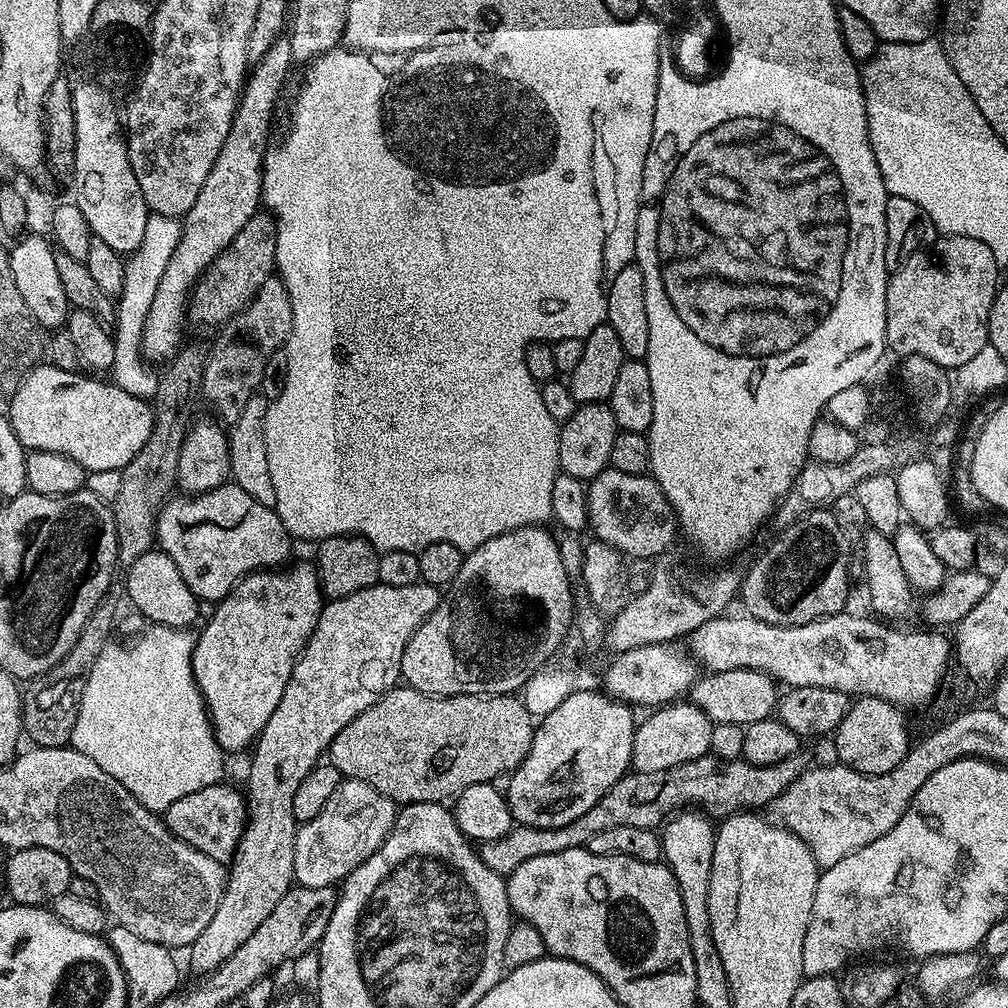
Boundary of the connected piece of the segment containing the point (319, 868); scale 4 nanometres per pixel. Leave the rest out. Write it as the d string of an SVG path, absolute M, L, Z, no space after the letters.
M344 778L339 782L341 784L317 810L316 817L305 824L303 821L296 829L292 874L299 887L339 885L344 877L383 846L384 839L396 825L398 805L393 800L361 780Z

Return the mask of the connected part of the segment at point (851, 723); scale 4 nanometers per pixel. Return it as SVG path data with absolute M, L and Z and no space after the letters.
M862 696L853 699L848 705L846 718L834 733L836 757L839 763L867 776L886 774L894 770L908 757L910 739L908 724L899 707L877 696Z

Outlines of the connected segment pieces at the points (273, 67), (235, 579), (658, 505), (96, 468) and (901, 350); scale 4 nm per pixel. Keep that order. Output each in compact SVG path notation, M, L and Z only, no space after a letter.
M288 38L274 42L263 59L257 61L241 93L230 134L220 151L218 162L214 164L210 178L206 178L194 206L182 217L180 241L162 272L162 282L158 282L158 294L154 294L150 314L146 314L146 330L142 334L140 349L144 351L145 360L153 365L160 366L171 361L181 347L180 335L184 332L190 297L200 275L212 265L218 254L222 254L222 250L226 250L226 246L230 246L230 242L234 242L238 230L242 230L242 226L246 226L246 222L261 211L264 157L270 147L268 139L272 136L272 119L276 116L276 103L292 67L292 41Z
M229 482L200 496L176 494L156 513L156 544L178 566L178 574L195 594L197 601L219 602L232 593L233 588L251 572L276 570L292 552L293 537L278 518L275 507L255 501L239 485Z
M611 466L600 472L593 480L587 481L587 502L588 502L588 524L595 539L604 544L609 544L616 549L621 557L633 556L636 560L648 560L659 558L669 551L672 539L678 536L678 525L676 515L668 499L664 496L664 491L658 486L658 482L653 480L651 475L645 474L622 474L622 470L614 470Z
M51 362L37 364L11 393L12 405L6 409L8 421L25 449L66 454L88 474L119 473L146 446L156 421L153 405L126 394L107 379L79 374L58 369Z
M940 236L931 248L915 252L901 268L889 275L886 286L885 345L897 352L897 357L921 356L930 358L945 370L955 370L962 362L970 362L978 350L989 347L987 319L1001 283L1001 265L994 262L994 254L978 238Z

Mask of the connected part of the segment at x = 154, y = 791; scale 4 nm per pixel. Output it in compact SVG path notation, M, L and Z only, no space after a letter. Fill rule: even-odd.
M158 624L148 626L148 629L133 644L116 643L109 642L106 645L102 654L98 654L98 662L94 662L94 666L90 670L90 678L86 682L84 693L80 699L80 709L78 718L74 722L70 744L82 754L86 754L86 758L90 758L90 762L98 762L98 766L102 766L102 770L106 770L106 774L110 774L110 778L122 782L122 786L126 786L126 790L130 790L130 794L134 794L136 801L142 806L146 806L146 810L162 814L170 805L178 802L178 798L186 798L186 794L194 794L194 790L214 786L225 779L224 759L226 759L226 753L216 741L216 733L212 730L208 707L204 705L204 695L200 693L200 687L196 685L196 679L192 673L192 655L196 645L196 636L186 628L171 628Z

